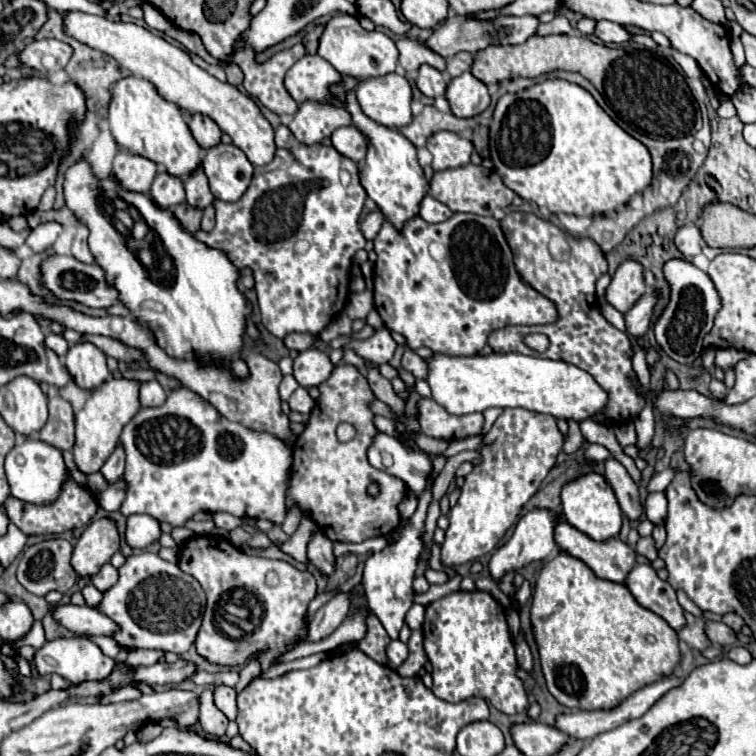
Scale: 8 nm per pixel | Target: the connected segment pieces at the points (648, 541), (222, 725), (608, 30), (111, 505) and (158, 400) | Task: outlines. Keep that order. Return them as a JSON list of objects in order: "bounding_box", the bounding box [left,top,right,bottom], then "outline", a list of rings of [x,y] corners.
[{"bounding_box":[635,536,657,560],"outline":[[[651,536],[647,538],[639,538],[639,542],[635,544],[635,552],[645,556],[647,560],[655,560],[657,558],[657,550],[655,550],[655,542]]]},{"bounding_box":[199,690,227,738],"outline":[[[203,690],[203,694],[199,696],[201,708],[199,708],[199,724],[203,728],[203,732],[211,738],[223,738],[225,736],[225,728],[227,728],[227,716],[215,706],[213,702],[213,692],[211,690]]]},{"bounding_box":[595,20,629,44],"outline":[[[599,20],[597,26],[595,26],[595,36],[601,38],[605,44],[607,42],[627,42],[629,40],[629,32],[615,24],[615,22],[609,22],[609,20]]]},{"bounding_box":[97,478,127,512],"outline":[[[121,478],[121,480],[117,480],[115,484],[111,484],[105,492],[101,492],[101,494],[97,496],[99,506],[105,508],[107,512],[119,510],[121,502],[123,502],[123,498],[125,498],[125,492],[127,492],[127,482],[125,482],[125,478]]]},{"bounding_box":[139,380,167,406],"outline":[[[157,380],[145,382],[139,388],[139,402],[141,402],[141,406],[161,406],[165,402],[165,398],[167,398],[167,392]]]}]

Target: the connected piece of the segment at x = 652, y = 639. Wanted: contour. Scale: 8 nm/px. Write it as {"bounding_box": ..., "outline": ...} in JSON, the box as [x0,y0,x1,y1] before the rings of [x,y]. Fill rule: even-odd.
{"bounding_box":[531,552,681,710],"outline":[[[563,552],[545,562],[537,576],[531,622],[539,644],[547,688],[557,702],[567,708],[611,710],[627,700],[635,690],[671,676],[681,660],[677,632],[661,616],[643,608],[623,584],[597,578],[587,564]]]}

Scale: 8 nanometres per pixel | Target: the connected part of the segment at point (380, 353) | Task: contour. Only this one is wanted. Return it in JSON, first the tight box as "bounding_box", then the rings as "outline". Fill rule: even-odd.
{"bounding_box":[344,326,397,364],"outline":[[[381,326],[371,338],[367,340],[351,339],[344,345],[345,351],[355,350],[361,358],[369,360],[369,362],[377,362],[377,364],[385,364],[393,358],[393,352],[397,348],[395,340],[391,338],[391,332]]]}

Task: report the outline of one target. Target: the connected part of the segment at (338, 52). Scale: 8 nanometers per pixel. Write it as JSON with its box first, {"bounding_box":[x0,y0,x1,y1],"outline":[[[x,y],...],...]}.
{"bounding_box":[319,14,399,80],"outline":[[[337,14],[327,22],[325,32],[319,40],[319,54],[327,62],[331,62],[341,74],[351,76],[355,80],[385,76],[389,72],[395,72],[397,64],[399,64],[399,50],[387,34],[383,34],[379,30],[367,32],[361,28],[357,18],[347,16],[347,14]]]}

